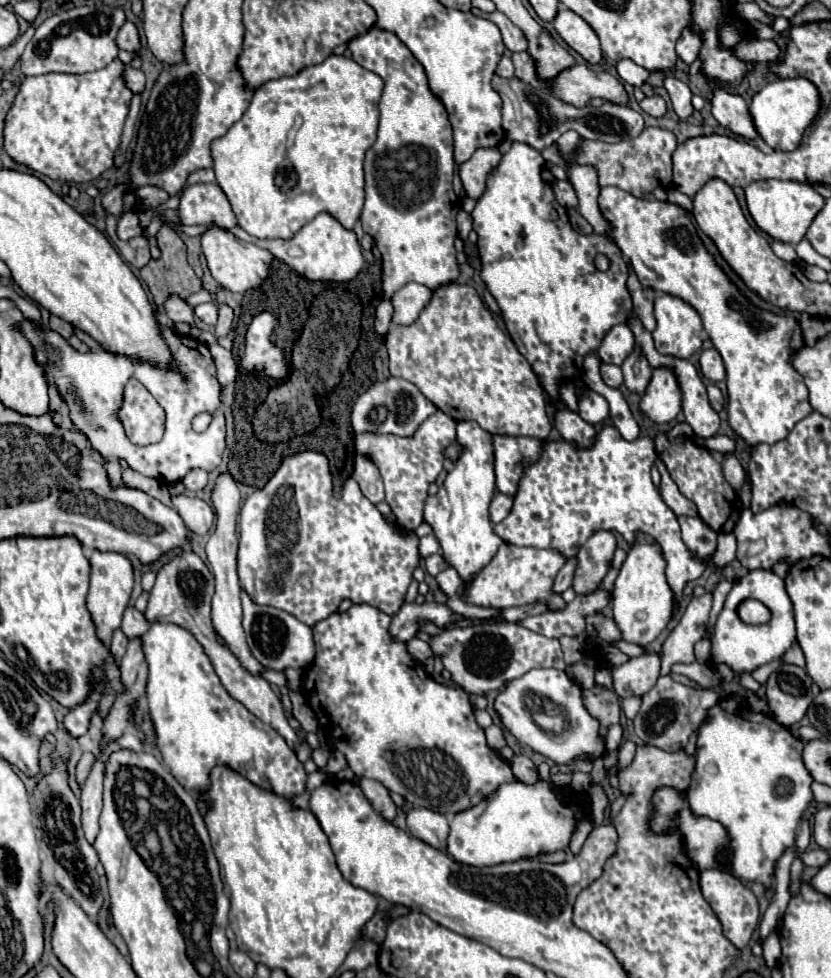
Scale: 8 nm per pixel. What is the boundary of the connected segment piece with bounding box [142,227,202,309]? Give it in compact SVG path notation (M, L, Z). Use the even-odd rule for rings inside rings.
M162 227L156 237L162 257L158 261L150 261L142 269L142 279L150 287L158 309L162 309L162 301L170 293L186 299L188 295L202 289L202 281L196 277L194 269L188 263L186 245L172 229Z

